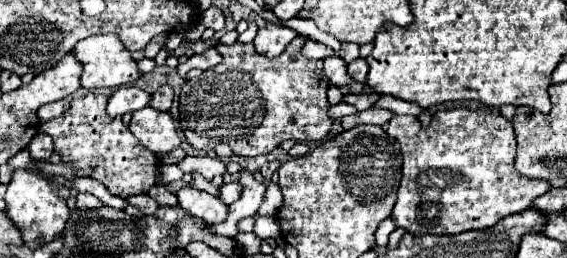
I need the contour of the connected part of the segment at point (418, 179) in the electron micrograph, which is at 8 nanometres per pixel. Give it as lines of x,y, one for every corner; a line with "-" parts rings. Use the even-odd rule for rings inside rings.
453,108
453,110
439,110
433,114
433,120
429,124
429,128
421,128
421,122
413,116
397,116
391,118
387,124
387,134
397,138
401,142
401,154
403,154
403,178
401,178
401,186
397,192
397,202
393,208
391,218
395,220
397,228
405,228
407,232
415,234
415,236
423,236
423,234
459,234
465,230
481,230
481,228
489,228
495,226
495,222
499,222
501,218
509,216
509,214
517,214
521,210
527,210
533,202
533,198
545,194
551,186
549,182
541,182
541,180
527,180
525,176
521,176
515,170
515,136
513,136
513,126
509,120
505,120
499,112
491,112
491,110
467,110
467,108

